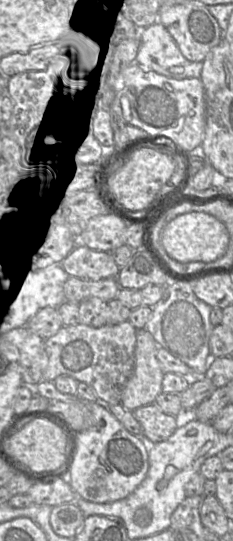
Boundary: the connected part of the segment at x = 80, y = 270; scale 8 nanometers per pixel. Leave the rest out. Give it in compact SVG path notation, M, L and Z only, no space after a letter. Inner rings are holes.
M86 245L75 247L62 259L62 263L69 276L87 280L116 278L120 270L109 253Z

